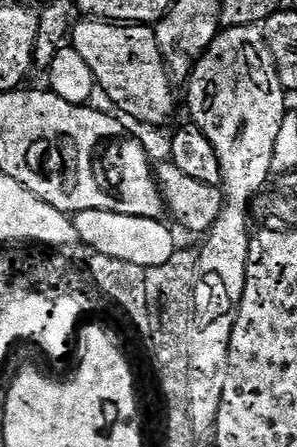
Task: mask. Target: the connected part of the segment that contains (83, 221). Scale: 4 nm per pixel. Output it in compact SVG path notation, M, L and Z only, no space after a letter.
M79 211L75 217L76 238L82 244L85 243L85 248L97 251L98 253L106 253L106 257L118 257L118 261L130 261L134 265L166 265L166 261L170 261L170 257L175 255L178 250L178 244L172 240L172 231L167 227L167 222L158 219L143 219L142 217L134 217L133 215L119 215L118 213L110 213L109 211Z

